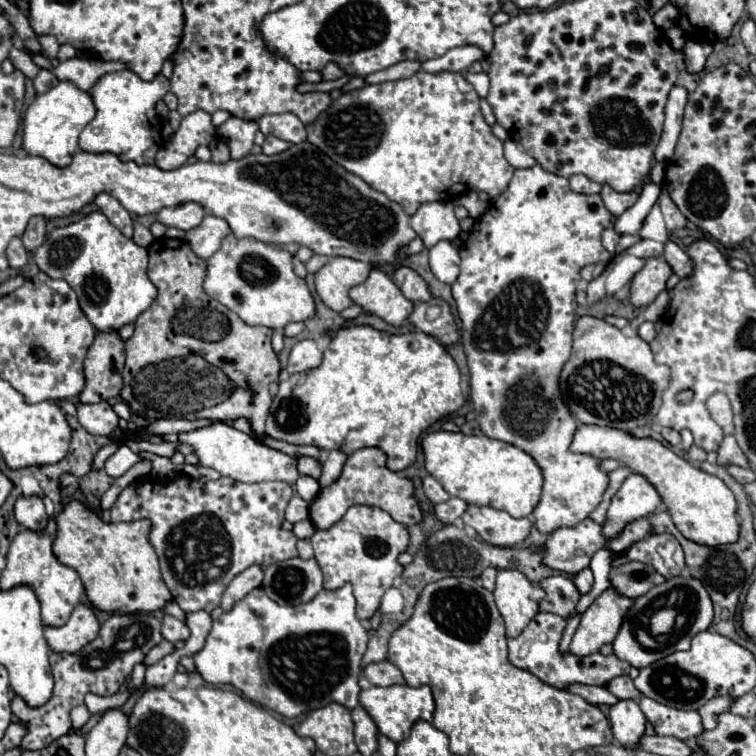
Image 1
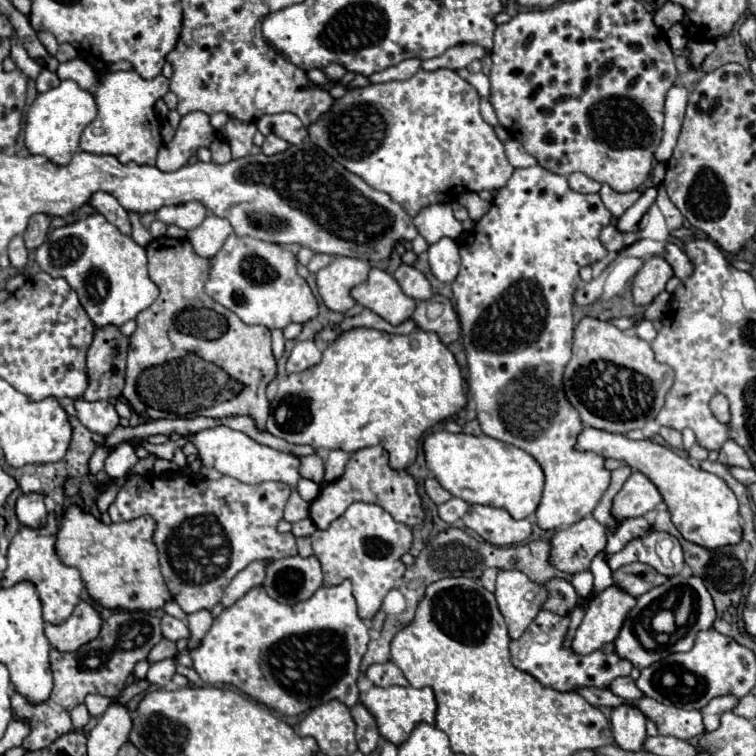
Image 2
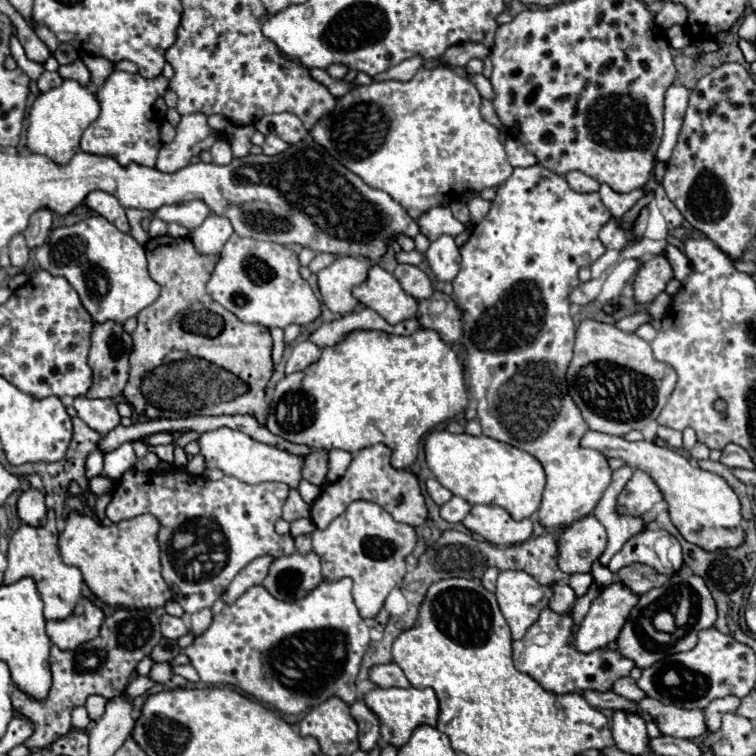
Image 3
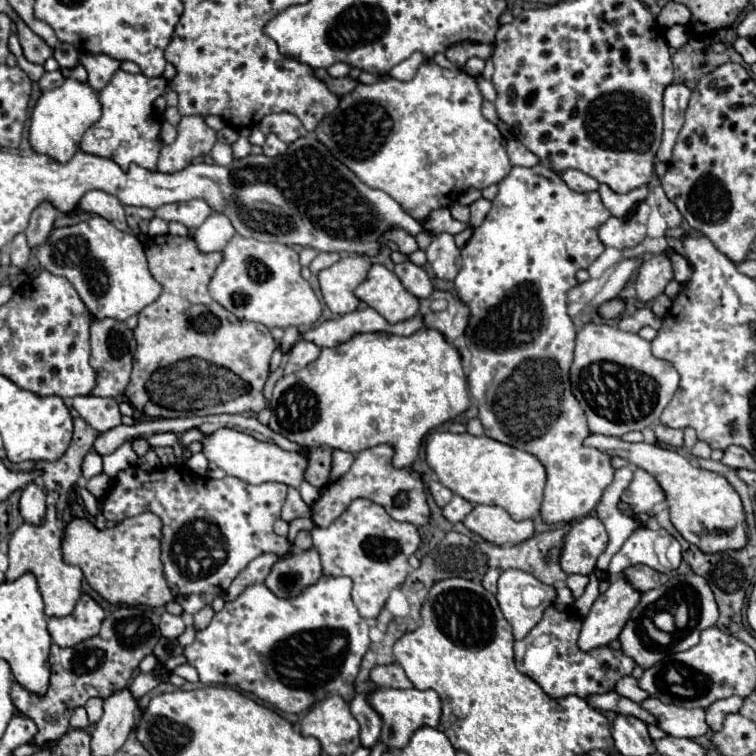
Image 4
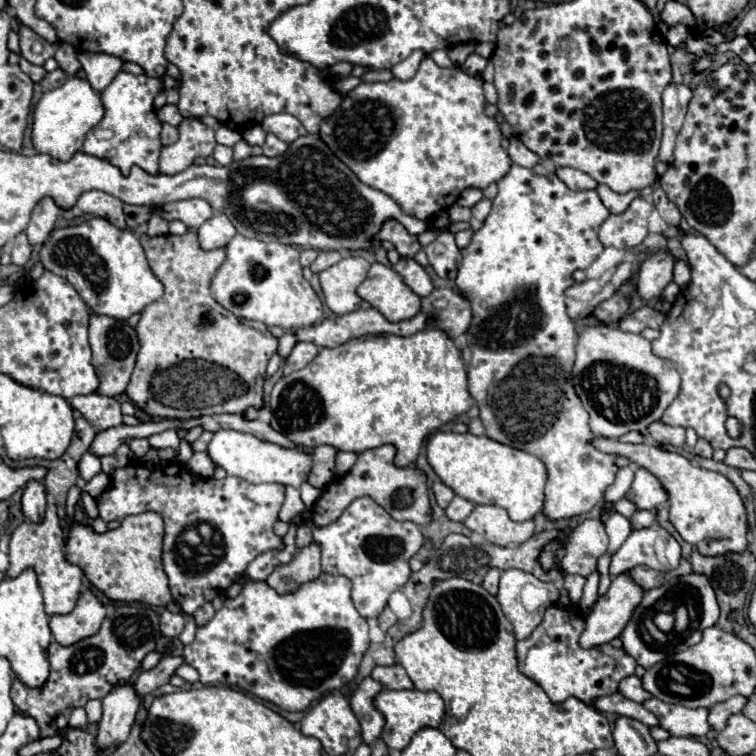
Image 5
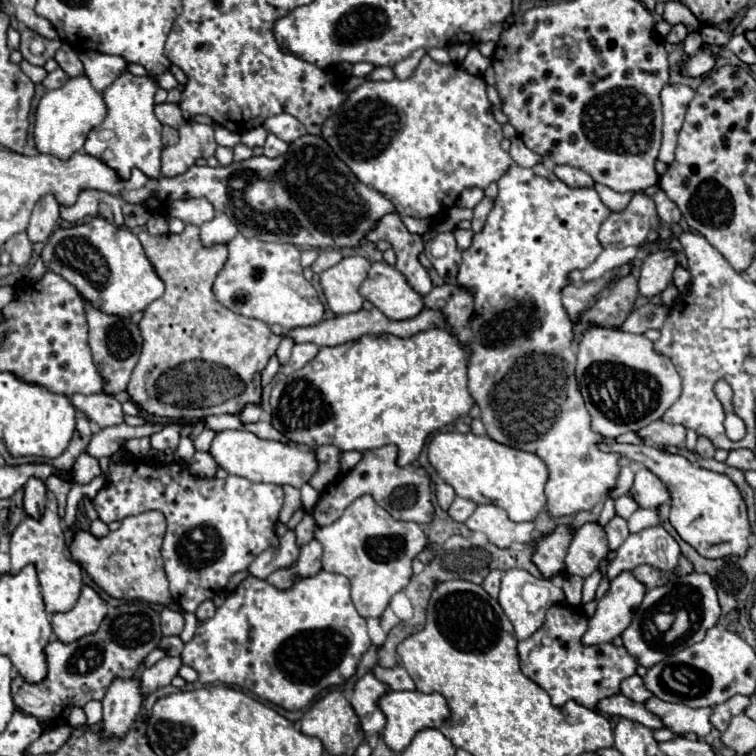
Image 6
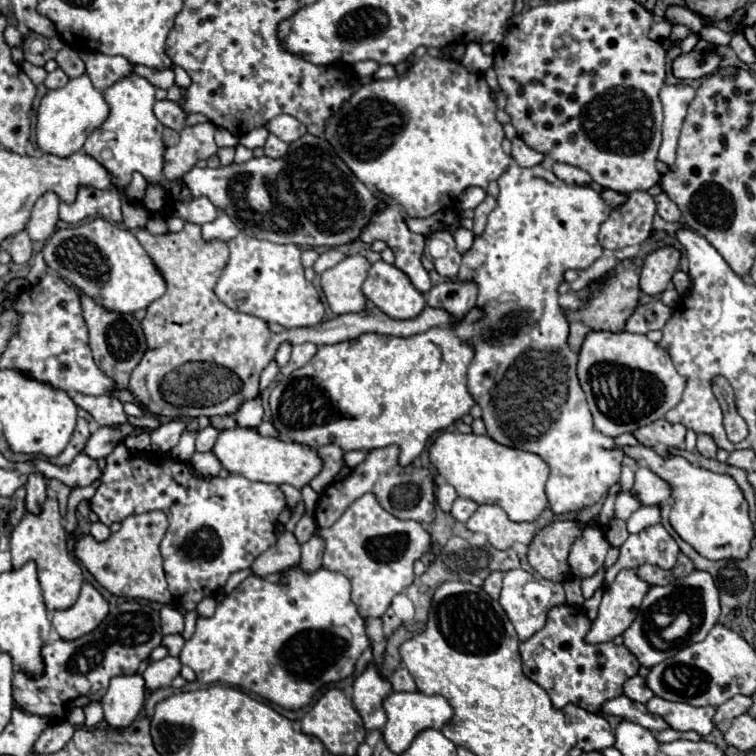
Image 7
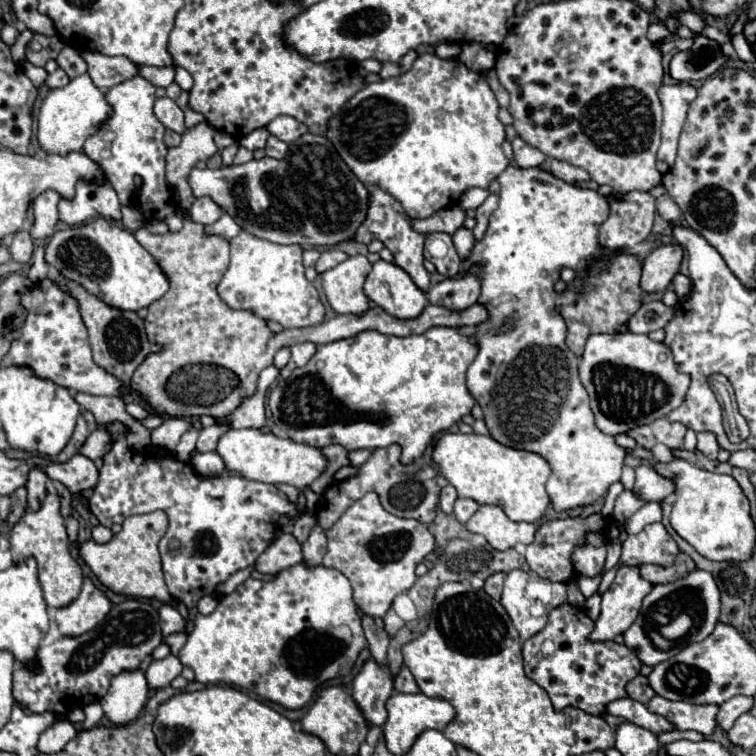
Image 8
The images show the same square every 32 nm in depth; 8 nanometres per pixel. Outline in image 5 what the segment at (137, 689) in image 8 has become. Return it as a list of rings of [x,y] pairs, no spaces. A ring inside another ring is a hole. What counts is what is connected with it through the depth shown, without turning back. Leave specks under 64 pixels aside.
[[[132,682],[116,684],[116,688],[112,688],[108,696],[104,696],[102,704],[104,714],[98,722],[96,744],[110,754],[118,744],[122,744],[128,738],[128,732],[140,708],[140,696],[134,690]]]

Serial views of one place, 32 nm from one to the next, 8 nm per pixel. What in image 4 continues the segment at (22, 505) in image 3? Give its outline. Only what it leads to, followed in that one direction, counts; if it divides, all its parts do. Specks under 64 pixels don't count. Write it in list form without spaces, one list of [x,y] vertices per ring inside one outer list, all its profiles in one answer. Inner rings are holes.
[[[30,482],[24,488],[22,498],[20,498],[20,514],[30,524],[40,524],[44,520],[44,514],[46,514],[46,494],[44,494],[44,490],[38,484]]]

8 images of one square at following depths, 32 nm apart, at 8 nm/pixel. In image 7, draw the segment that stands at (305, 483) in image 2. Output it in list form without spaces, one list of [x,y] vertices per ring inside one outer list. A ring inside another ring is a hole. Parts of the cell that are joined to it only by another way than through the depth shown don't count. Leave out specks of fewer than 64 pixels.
[[[304,486],[302,488],[302,498],[304,498],[304,504],[306,504],[306,512],[312,516],[314,508],[316,508],[316,502],[318,502],[318,494],[310,486]]]

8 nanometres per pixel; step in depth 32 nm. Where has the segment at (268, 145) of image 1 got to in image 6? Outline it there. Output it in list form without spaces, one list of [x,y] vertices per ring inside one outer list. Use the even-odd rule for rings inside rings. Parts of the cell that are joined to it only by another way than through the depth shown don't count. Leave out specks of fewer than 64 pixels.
[[[268,134],[266,144],[264,144],[264,156],[268,156],[268,158],[278,158],[278,156],[282,156],[286,150],[288,150],[288,144],[286,144],[286,142],[282,142],[280,138],[276,138],[274,134]]]

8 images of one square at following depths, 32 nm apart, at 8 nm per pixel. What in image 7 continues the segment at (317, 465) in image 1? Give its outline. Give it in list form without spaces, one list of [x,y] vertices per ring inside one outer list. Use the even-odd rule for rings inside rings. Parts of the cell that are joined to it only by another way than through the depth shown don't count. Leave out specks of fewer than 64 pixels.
[[[330,444],[330,446],[322,446],[318,450],[320,458],[324,460],[324,468],[322,472],[310,482],[312,490],[322,494],[324,488],[328,488],[328,484],[332,484],[332,480],[336,478],[336,474],[340,472],[340,468],[344,466],[344,450],[336,444]]]

